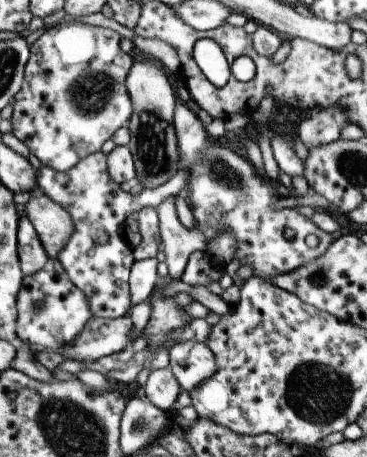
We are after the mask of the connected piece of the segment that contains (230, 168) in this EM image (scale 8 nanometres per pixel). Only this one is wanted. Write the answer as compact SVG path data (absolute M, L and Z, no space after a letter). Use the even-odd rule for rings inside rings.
M178 101L173 116L173 126L178 138L178 152L180 152L178 168L188 170L188 174L190 174L190 182L184 189L185 196L195 221L199 225L198 227L202 228L201 230L204 232L204 236L211 241L220 232L234 232L234 238L236 238L236 244L238 244L234 258L241 265L248 264L254 270L254 275L264 280L268 280L268 278L278 274L292 272L304 266L304 264L320 258L328 250L330 244L334 242L335 239L332 234L320 230L310 218L303 217L295 207L276 210L274 204L280 200L281 196L276 192L275 183L268 178L264 180L260 174L256 174L256 170L254 170L254 166L250 164L250 161L245 160L245 158L230 150L230 148L223 148L217 140L209 139L203 125L204 123L196 116L193 110L187 107L186 103ZM286 230L294 232L292 240L288 240L284 236ZM309 234L314 234L319 239L316 247L311 248L306 244L306 236Z

